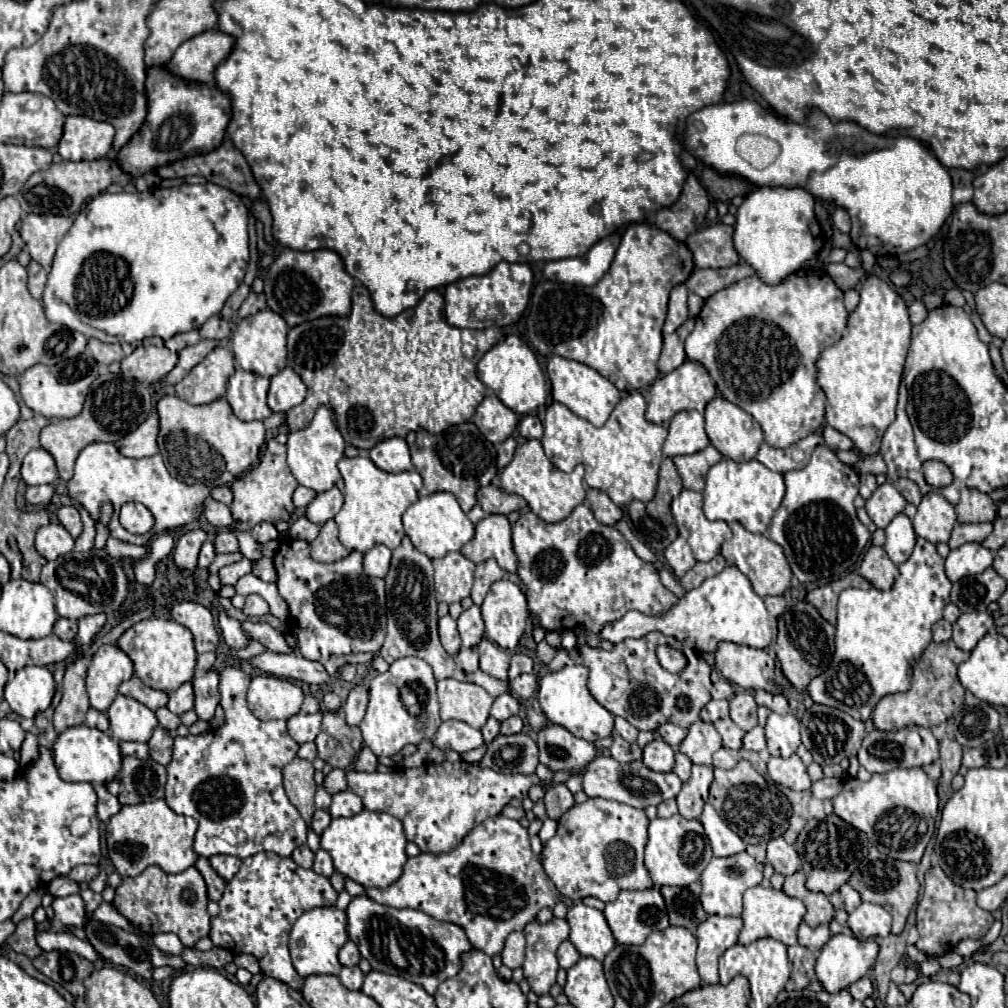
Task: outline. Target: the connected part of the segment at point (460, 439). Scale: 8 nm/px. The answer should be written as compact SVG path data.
M472 421L456 425L438 435L418 431L416 443L410 447L410 455L414 471L424 479L424 491L452 493L458 499L464 513L468 513L476 505L476 489L488 485L492 477L498 473L496 449L488 439L484 439L484 435Z

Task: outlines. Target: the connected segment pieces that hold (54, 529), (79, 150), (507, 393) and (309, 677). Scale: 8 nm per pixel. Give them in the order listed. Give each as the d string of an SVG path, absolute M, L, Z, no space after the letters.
M50 523L46 527L40 527L36 533L36 549L48 559L56 559L60 555L66 555L74 549L74 539L60 523Z
M68 115L56 151L68 161L92 161L110 151L112 139L114 127L110 123L94 121L82 115Z
M516 335L503 338L478 361L478 377L488 389L498 395L498 399L506 407L510 407L518 415L536 411L540 405L544 405L548 396L547 380L544 379L544 372L536 361L536 355Z
M266 651L250 661L254 667L258 667L264 673L284 677L284 679L296 679L310 685L324 685L330 681L330 673L324 669L322 663L310 661L302 655L278 655L272 651Z

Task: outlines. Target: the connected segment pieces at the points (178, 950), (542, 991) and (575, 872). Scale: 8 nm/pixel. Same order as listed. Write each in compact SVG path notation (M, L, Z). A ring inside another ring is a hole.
M158 933L152 937L154 947L158 947L164 955L182 955L184 945L174 933Z
M552 919L548 923L532 921L524 927L526 935L526 961L522 965L524 979L536 995L546 995L556 983L558 959L556 951L568 939L570 927L566 919Z
M588 799L586 803L576 803L558 819L558 831L542 849L540 859L546 875L564 897L578 901L592 895L608 903L624 889L652 887L652 879L644 867L646 843L648 817L644 809L608 799Z

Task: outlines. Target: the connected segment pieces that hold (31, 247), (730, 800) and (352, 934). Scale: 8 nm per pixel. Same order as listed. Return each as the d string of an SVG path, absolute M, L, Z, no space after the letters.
M28 215L22 221L20 235L26 243L26 249L34 261L38 261L44 269L52 265L56 247L60 239L72 227L72 217L62 215Z
M740 761L734 769L714 769L710 805L720 813L728 827L744 839L744 843L760 845L766 845L776 835L782 835L788 815L792 815L786 795L780 793L774 783L768 783L748 761Z
M362 895L350 901L346 915L348 937L358 945L362 957L372 965L372 969L404 977L424 987L430 995L436 995L436 987L460 971L460 955L464 955L464 951L472 951L462 927L436 921L416 909L386 907Z

